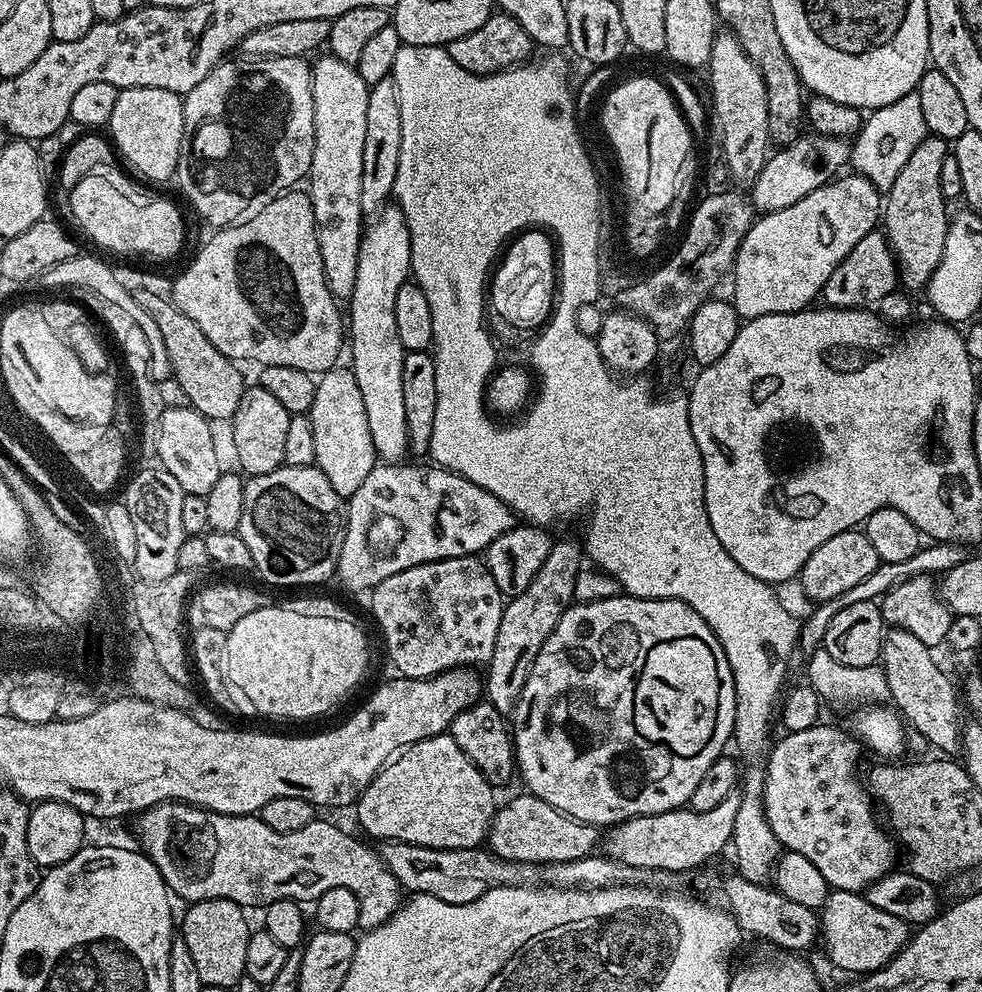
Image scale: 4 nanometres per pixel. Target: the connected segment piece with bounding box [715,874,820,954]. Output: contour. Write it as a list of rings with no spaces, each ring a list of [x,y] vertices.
[[[739,874],[724,876],[716,884],[716,900],[723,911],[736,920],[741,933],[757,936],[760,940],[769,940],[777,944],[777,949],[793,954],[807,953],[807,948],[817,947],[820,938],[820,919],[817,909],[801,906],[799,902],[790,902],[775,887],[754,884]]]

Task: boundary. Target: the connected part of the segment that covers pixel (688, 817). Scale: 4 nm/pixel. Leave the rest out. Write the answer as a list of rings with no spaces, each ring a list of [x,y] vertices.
[[[733,790],[714,810],[693,812],[691,807],[685,806],[653,816],[631,816],[607,829],[608,837],[602,840],[603,855],[654,874],[659,873],[659,868],[664,872],[688,872],[731,845],[739,801],[739,791]]]

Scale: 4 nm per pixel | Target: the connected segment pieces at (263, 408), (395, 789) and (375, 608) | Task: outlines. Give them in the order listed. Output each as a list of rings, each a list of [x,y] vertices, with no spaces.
[[[259,386],[245,387],[241,404],[237,408],[236,415],[230,420],[230,426],[232,426],[232,448],[236,451],[236,460],[240,463],[238,468],[241,473],[248,476],[261,476],[270,474],[275,468],[284,464],[286,450],[282,445],[286,443],[286,429],[290,427],[290,414],[286,406],[282,406],[282,402],[278,402],[278,398],[270,394],[270,390]]]
[[[450,734],[442,736],[431,736],[417,744],[411,744],[410,747],[403,749],[391,762],[381,768],[379,774],[366,786],[366,790],[361,794],[359,800],[354,805],[354,813],[356,812],[356,820],[369,832],[372,836],[377,836],[377,841],[387,842],[397,840],[398,842],[410,842],[414,846],[430,846],[431,848],[445,848],[446,850],[458,850],[459,848],[478,848],[485,843],[488,830],[492,827],[492,817],[496,815],[498,800],[495,800],[494,789],[491,784],[486,782],[486,778],[478,770],[478,766],[474,766],[474,762],[470,762],[470,758],[466,758],[466,754],[462,754],[462,746],[458,746],[458,742],[454,742],[454,738]]]
[[[479,555],[459,556],[426,562],[418,566],[410,566],[410,570],[402,570],[398,574],[390,574],[377,588],[371,589],[372,616],[384,635],[384,644],[388,647],[388,656],[397,668],[401,677],[409,680],[425,680],[451,668],[467,668],[483,665],[494,654],[494,638],[498,638],[498,622],[502,622],[502,614],[506,598],[494,586],[494,578],[490,578],[490,570]]]

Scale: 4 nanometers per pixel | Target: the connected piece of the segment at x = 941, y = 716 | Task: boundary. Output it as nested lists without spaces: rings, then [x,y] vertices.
[[[889,627],[884,633],[879,663],[884,669],[887,695],[892,696],[893,702],[891,701],[891,703],[894,705],[895,711],[907,723],[908,720],[912,723],[911,731],[920,735],[925,745],[931,746],[933,744],[940,751],[937,753],[952,754],[952,751],[955,748],[957,751],[962,744],[962,724],[961,721],[956,721],[960,716],[958,712],[958,690],[955,685],[952,686],[951,678],[936,665],[936,660],[932,656],[935,656],[933,649],[927,648],[922,642],[918,642],[918,638],[914,638],[914,634],[910,634],[901,628]]]

